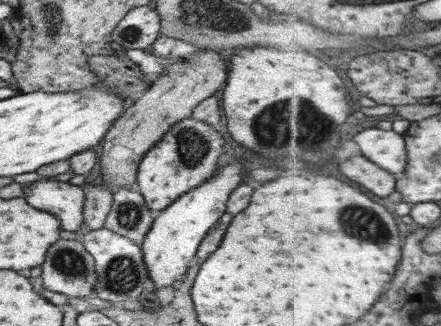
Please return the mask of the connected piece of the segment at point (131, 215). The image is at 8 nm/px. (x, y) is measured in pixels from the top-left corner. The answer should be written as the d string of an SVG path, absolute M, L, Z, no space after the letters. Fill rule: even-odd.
M121 189L112 192L112 203L104 227L141 244L153 222L151 210L145 206L138 190Z

